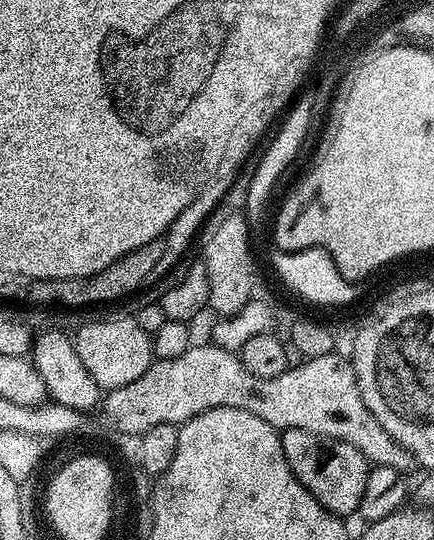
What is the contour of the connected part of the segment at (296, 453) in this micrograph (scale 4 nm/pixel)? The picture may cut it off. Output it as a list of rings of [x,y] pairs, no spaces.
[[[297,428],[283,429],[283,431],[280,432],[280,441],[282,442],[282,450],[286,454],[286,462],[294,474],[294,478],[298,478],[300,485],[302,485],[327,512],[332,512],[341,518],[348,518],[351,512],[353,515],[353,513],[359,509],[360,503],[362,502],[362,490],[366,490],[366,478],[368,477],[370,465],[366,457],[363,456],[357,448],[341,440],[331,440],[329,436],[319,436],[313,432],[298,430]]]

